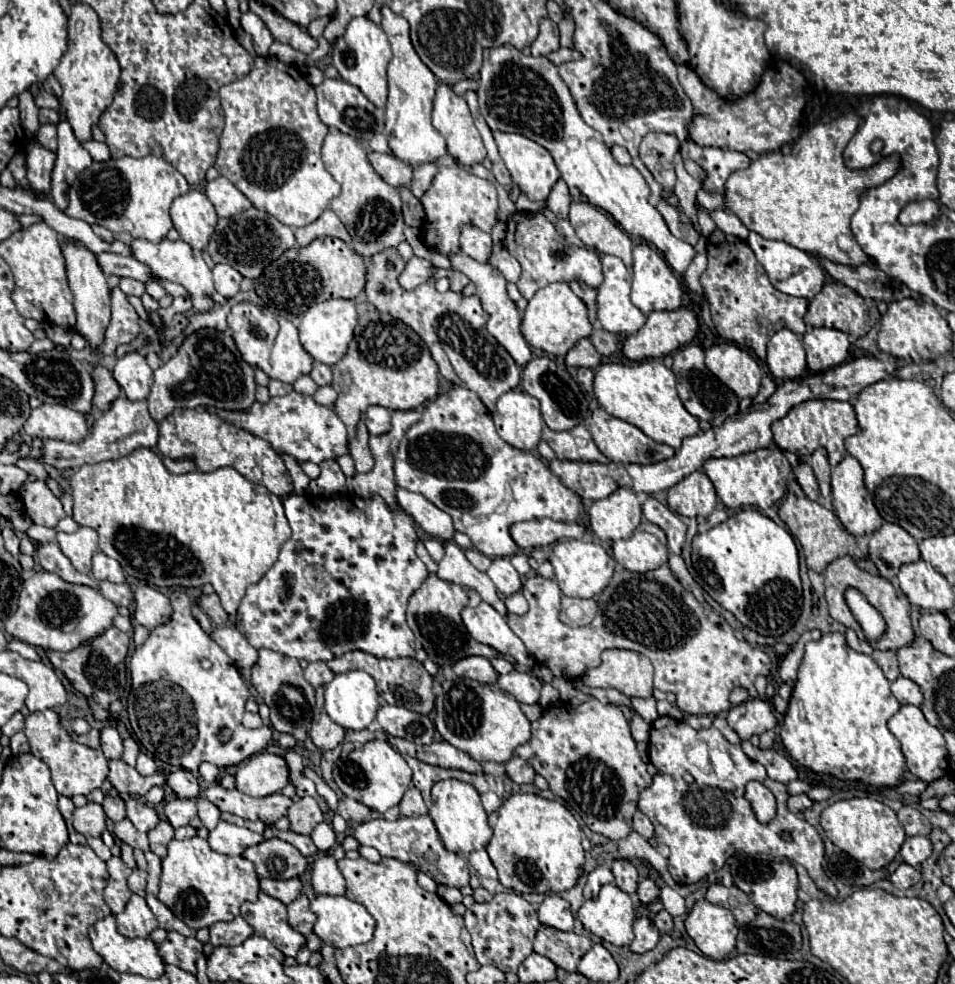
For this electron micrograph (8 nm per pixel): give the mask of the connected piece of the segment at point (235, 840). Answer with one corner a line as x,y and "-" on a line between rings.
219,821
219,825
209,831
209,845
213,851
223,855
241,855
247,847
263,841
263,835
253,833
245,827
237,827
227,821

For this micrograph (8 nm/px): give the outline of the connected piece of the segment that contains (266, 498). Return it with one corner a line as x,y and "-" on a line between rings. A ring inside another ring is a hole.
137,449
133,451
131,455
123,457
123,459
117,459
117,461
103,461
103,463
97,463
97,465
83,465
75,471
75,475
71,477
71,495
73,495
73,519
79,523
79,525
87,525
87,527
93,527
97,533
99,533
99,549
107,555
107,557
113,557
115,561
119,561
119,565
123,567
123,571
131,577
137,577
153,587
159,587
159,589
169,589
169,587
203,587
207,583
213,585
215,593
219,595
221,605
223,609
229,613
229,615
235,615
237,613
237,607
245,595
245,589
249,585
255,585
271,567
273,563
277,561
279,557
279,551
281,551
281,545
291,537
291,529
289,529
289,523
285,519
285,513
283,505
281,505
281,499
273,493
269,493
263,485
255,485
251,481
247,481
241,473
237,473
233,467
223,467
223,469
217,469
217,471
211,471
211,473
201,473
201,471
195,471
195,473
185,473
185,475
171,475
165,465
161,463
161,457
151,451
151,449

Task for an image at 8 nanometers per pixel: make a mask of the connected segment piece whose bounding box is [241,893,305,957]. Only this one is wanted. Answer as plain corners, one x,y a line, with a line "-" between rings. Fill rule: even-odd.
259,893
255,903
245,901
241,905
241,917
253,927
255,935
275,943
275,947
287,957
295,957
305,943
305,937
289,927
287,907
265,893

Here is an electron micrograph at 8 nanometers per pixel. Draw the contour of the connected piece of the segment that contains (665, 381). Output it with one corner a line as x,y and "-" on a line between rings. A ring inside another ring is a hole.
645,359
641,363
631,365
605,363
595,373
595,397
609,415
639,427
657,443
665,443
673,449
679,449
685,437
697,435
701,429
699,419
683,407
675,385
677,381
673,371
657,359

